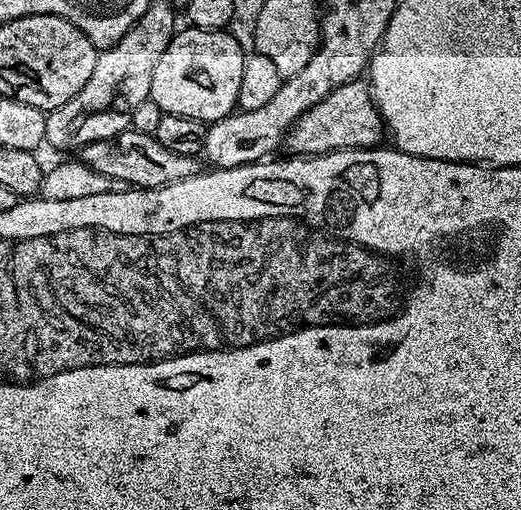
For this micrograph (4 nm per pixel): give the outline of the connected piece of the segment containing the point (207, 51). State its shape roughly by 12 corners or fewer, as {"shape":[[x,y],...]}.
{"shape":[[184,26],[162,50],[150,99],[211,122],[238,108],[243,48]]}

